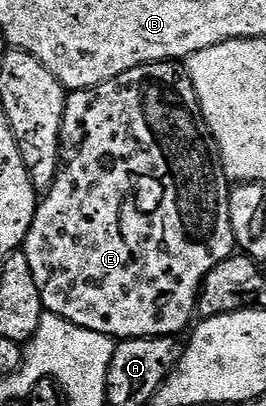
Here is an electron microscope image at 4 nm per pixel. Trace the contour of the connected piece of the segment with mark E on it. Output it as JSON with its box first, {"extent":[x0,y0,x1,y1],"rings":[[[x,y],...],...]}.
{"extent":[21,61,237,341],"rings":[[[175,61],[146,63],[96,87],[68,94],[59,138],[59,170],[56,171],[55,178],[50,180],[45,194],[47,196],[44,199],[42,196],[38,200],[33,225],[21,248],[22,254],[29,261],[29,269],[33,269],[33,281],[37,285],[44,312],[56,314],[83,329],[110,335],[115,341],[182,336],[182,331],[186,332],[196,318],[199,290],[203,287],[205,277],[217,265],[221,265],[221,261],[237,251],[229,209],[231,187],[227,174],[223,172],[223,165],[219,162],[219,146],[211,136],[211,130],[201,113],[193,81]]]}

